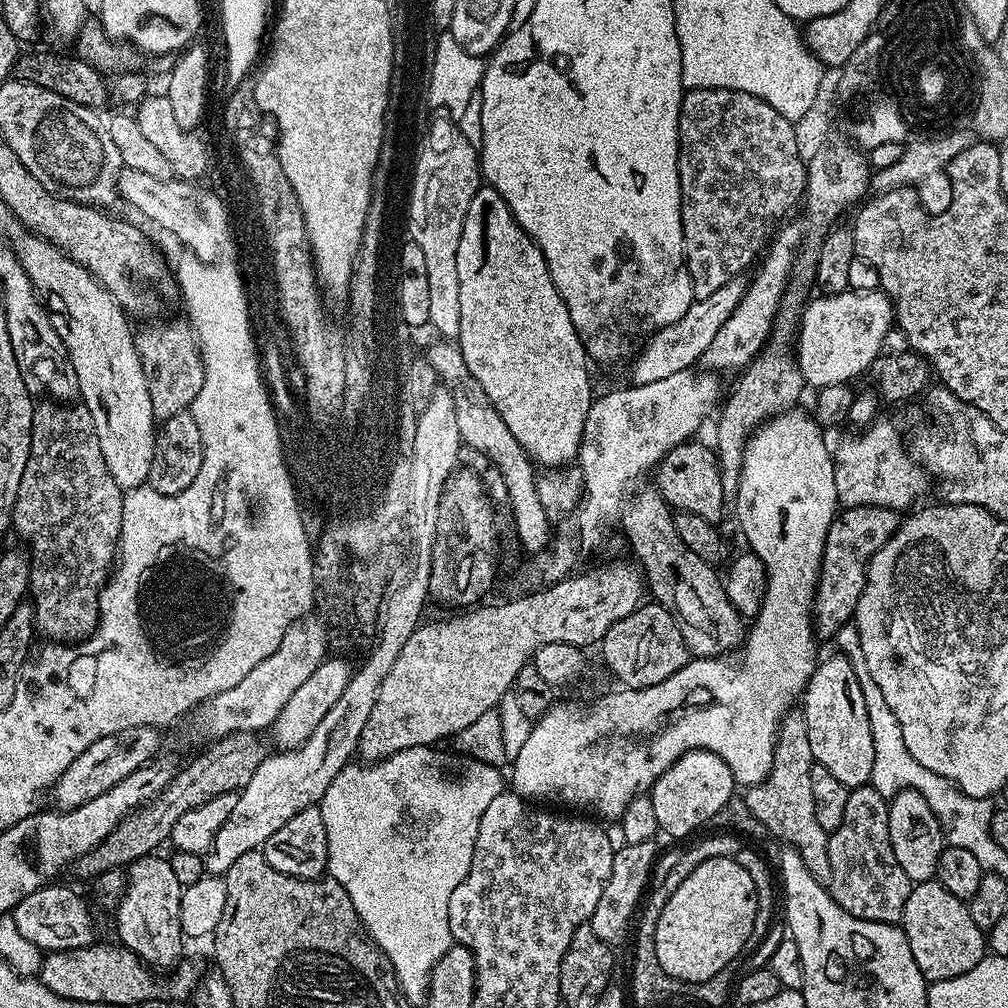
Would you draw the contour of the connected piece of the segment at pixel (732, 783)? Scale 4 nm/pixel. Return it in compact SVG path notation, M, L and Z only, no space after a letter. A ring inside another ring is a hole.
M687 752L666 770L654 782L650 795L654 802L654 814L663 835L688 836L695 828L704 823L715 821L718 810L733 799L732 788L737 787L736 780L730 774L730 766L713 752Z

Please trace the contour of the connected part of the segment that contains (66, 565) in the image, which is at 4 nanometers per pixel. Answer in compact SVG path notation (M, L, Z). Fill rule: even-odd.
M37 403L32 414L30 458L22 486L18 486L12 526L15 535L25 540L32 558L30 603L36 610L36 631L45 636L45 641L86 640L100 625L100 592L118 560L123 501L124 492L106 470L106 458L102 458L102 446L98 446L98 434L87 408Z

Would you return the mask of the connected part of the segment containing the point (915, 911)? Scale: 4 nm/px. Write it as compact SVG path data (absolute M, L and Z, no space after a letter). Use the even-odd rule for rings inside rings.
M935 878L913 883L902 927L910 942L910 954L914 954L918 970L929 982L958 978L966 970L974 970L986 955L986 933L970 918L967 903L954 898Z

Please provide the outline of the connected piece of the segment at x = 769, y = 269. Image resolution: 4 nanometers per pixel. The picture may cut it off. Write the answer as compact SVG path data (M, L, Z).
M788 224L776 237L774 236L771 237L766 248L768 257L764 261L762 261L763 259L759 261L760 269L757 270L756 277L750 280L742 302L738 302L738 306L734 306L734 314L730 314L730 318L726 318L726 322L718 330L718 334L710 342L710 346L706 346L706 352L702 359L705 369L715 370L717 373L732 371L735 373L747 366L750 361L755 360L756 355L767 343L768 335L772 333L772 323L776 312L784 297L784 290L788 286L798 253L801 251L801 249L799 250L800 228L798 225Z

